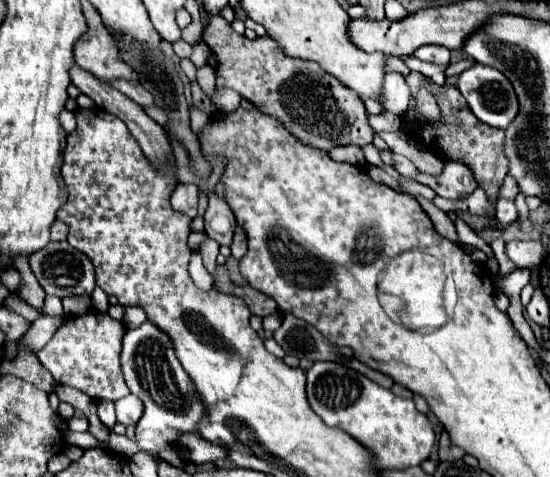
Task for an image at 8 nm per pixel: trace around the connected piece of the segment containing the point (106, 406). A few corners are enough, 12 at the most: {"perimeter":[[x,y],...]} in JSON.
{"perimeter":[[98,401],[100,421],[112,429],[116,423],[114,403]]}

